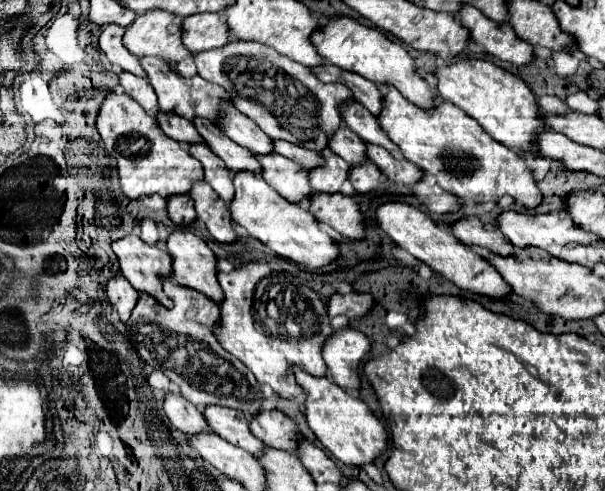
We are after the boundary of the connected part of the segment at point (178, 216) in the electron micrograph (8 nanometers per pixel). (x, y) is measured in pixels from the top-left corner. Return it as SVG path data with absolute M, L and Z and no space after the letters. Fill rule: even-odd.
M172 195L166 199L166 211L174 223L190 223L196 219L194 213L194 203L188 195Z

